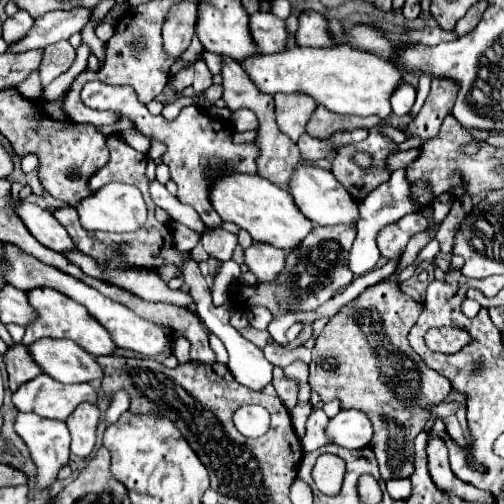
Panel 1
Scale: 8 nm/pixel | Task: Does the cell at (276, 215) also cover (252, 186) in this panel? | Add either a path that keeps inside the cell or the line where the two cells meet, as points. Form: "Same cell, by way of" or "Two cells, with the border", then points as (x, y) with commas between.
Same cell, by way of (271, 197)

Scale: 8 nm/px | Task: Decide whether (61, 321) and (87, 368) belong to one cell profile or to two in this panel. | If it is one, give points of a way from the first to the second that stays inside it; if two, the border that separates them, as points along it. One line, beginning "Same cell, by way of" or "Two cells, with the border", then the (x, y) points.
Two cells, with the border (29, 347), (32, 343), (43, 338), (69, 339), (96, 357)

